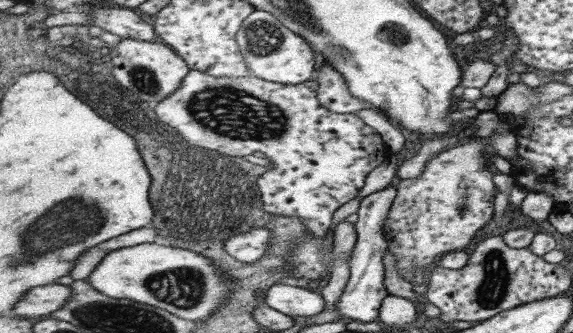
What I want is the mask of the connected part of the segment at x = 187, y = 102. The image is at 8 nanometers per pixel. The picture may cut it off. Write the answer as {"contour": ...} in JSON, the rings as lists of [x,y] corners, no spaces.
{"contour":[[[191,70],[189,75],[185,75],[181,87],[163,99],[152,113],[160,123],[175,127],[191,146],[239,158],[262,152],[270,161],[270,169],[262,175],[259,183],[266,211],[273,215],[299,217],[311,232],[325,238],[327,231],[334,229],[335,211],[357,198],[369,173],[385,161],[391,161],[396,151],[387,147],[383,137],[359,116],[333,113],[325,107],[318,97],[319,86],[317,79],[286,85],[253,74],[222,78]]]}

